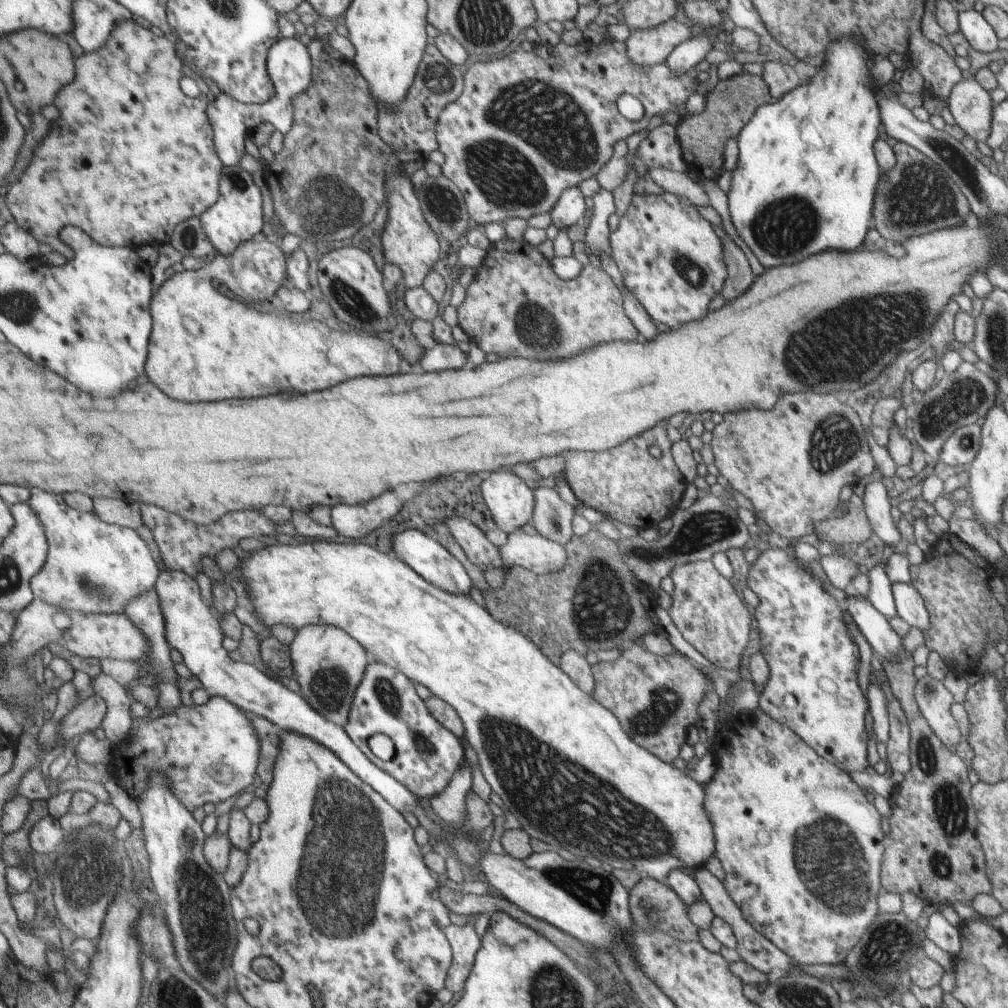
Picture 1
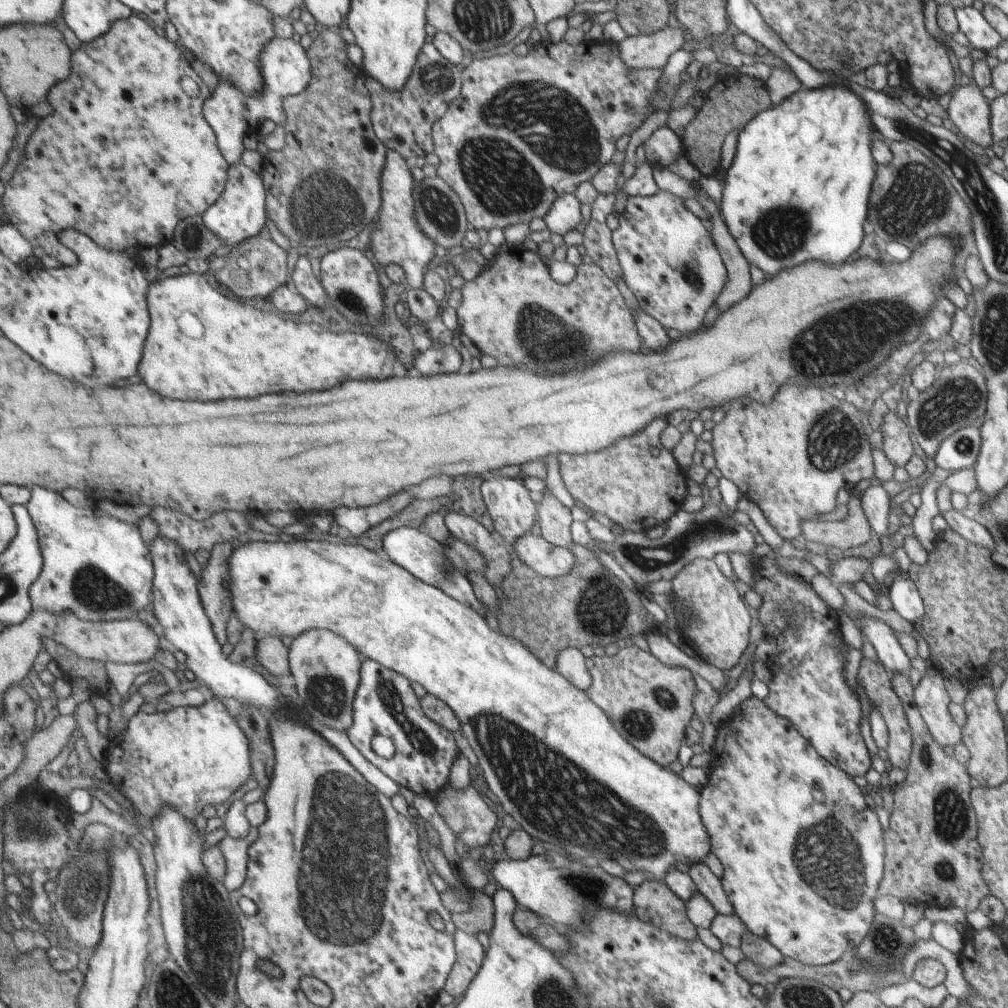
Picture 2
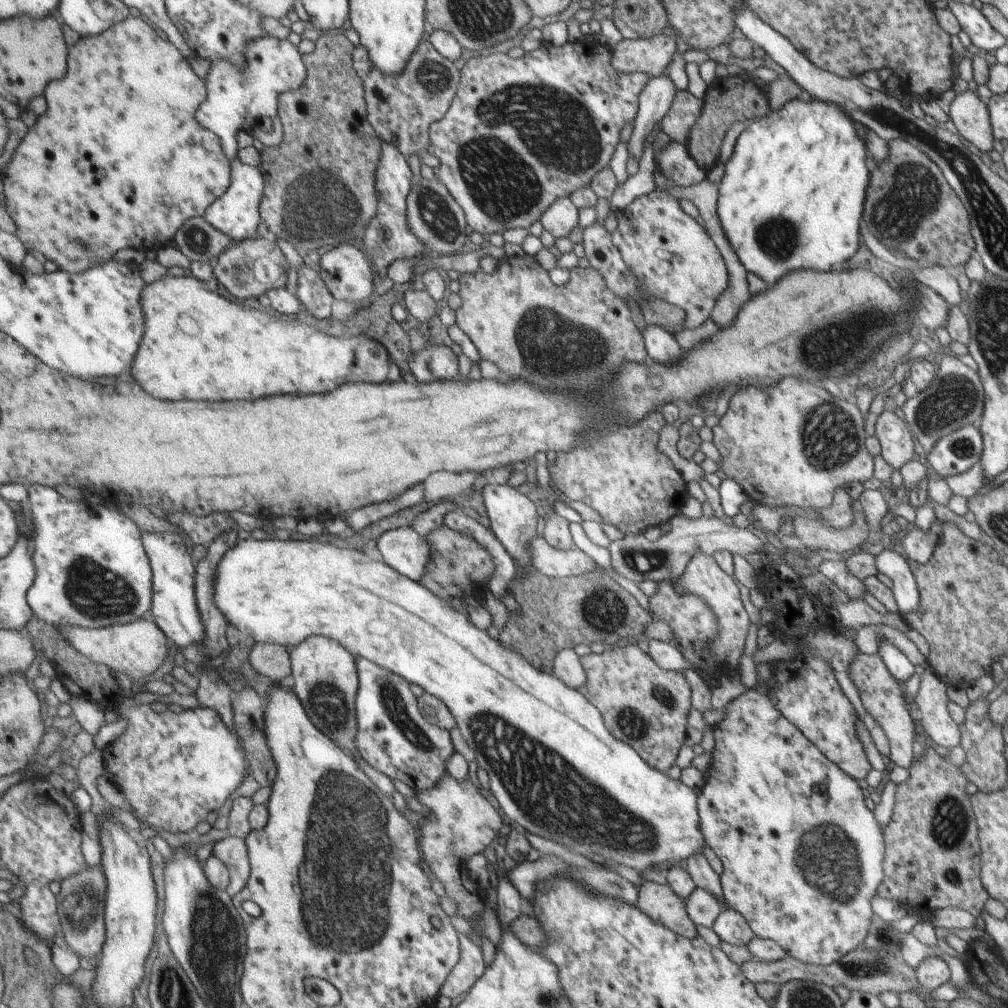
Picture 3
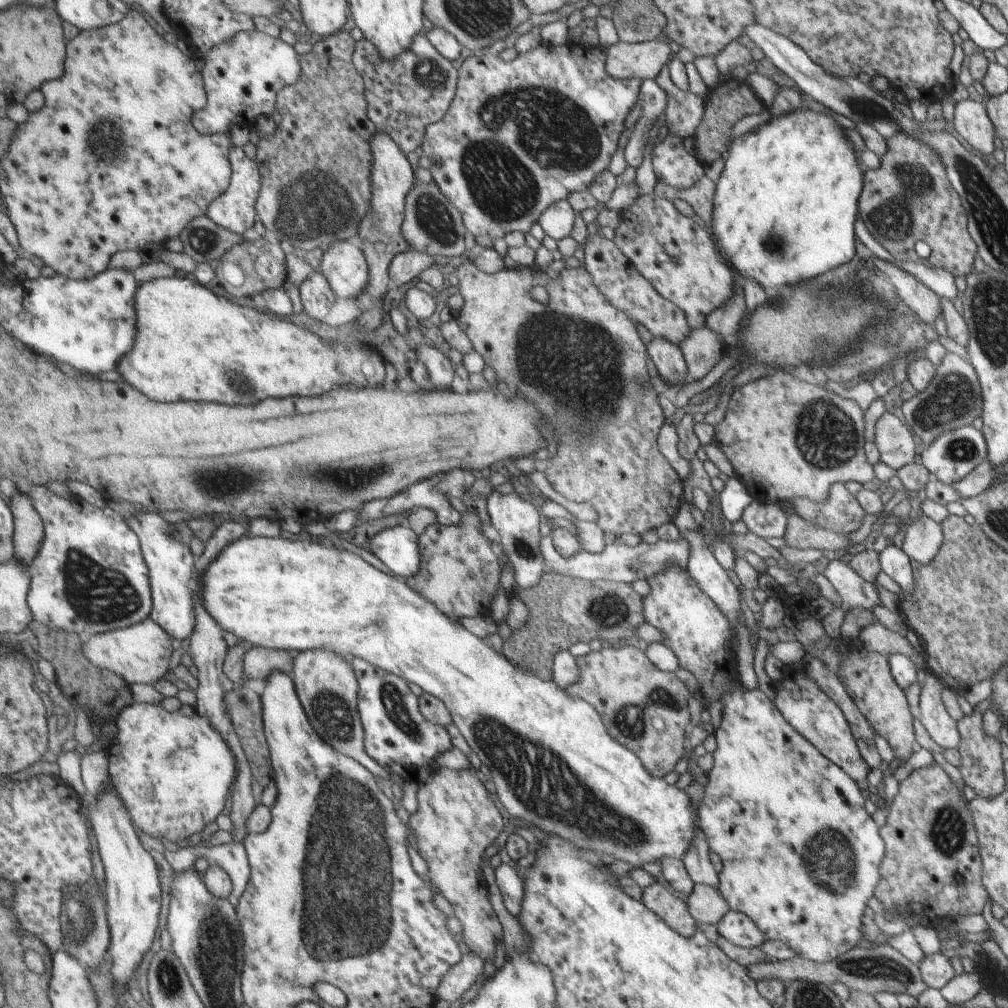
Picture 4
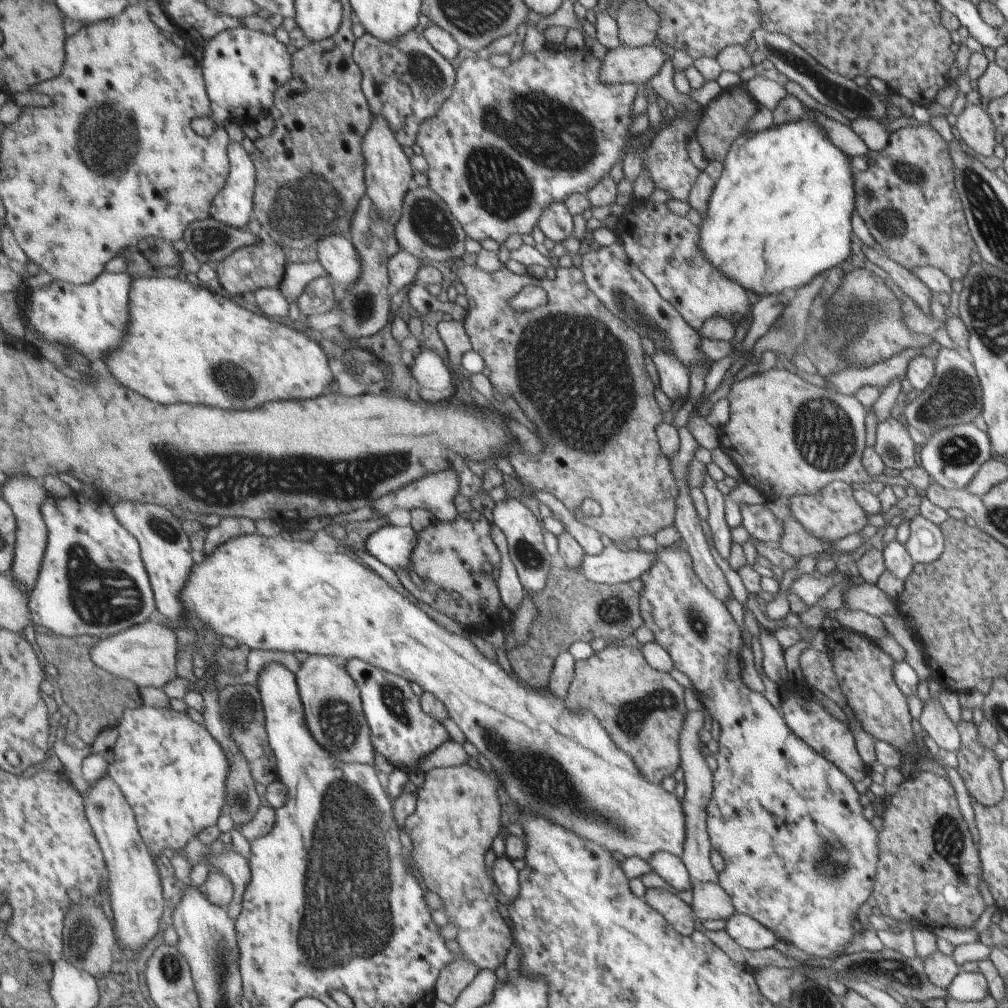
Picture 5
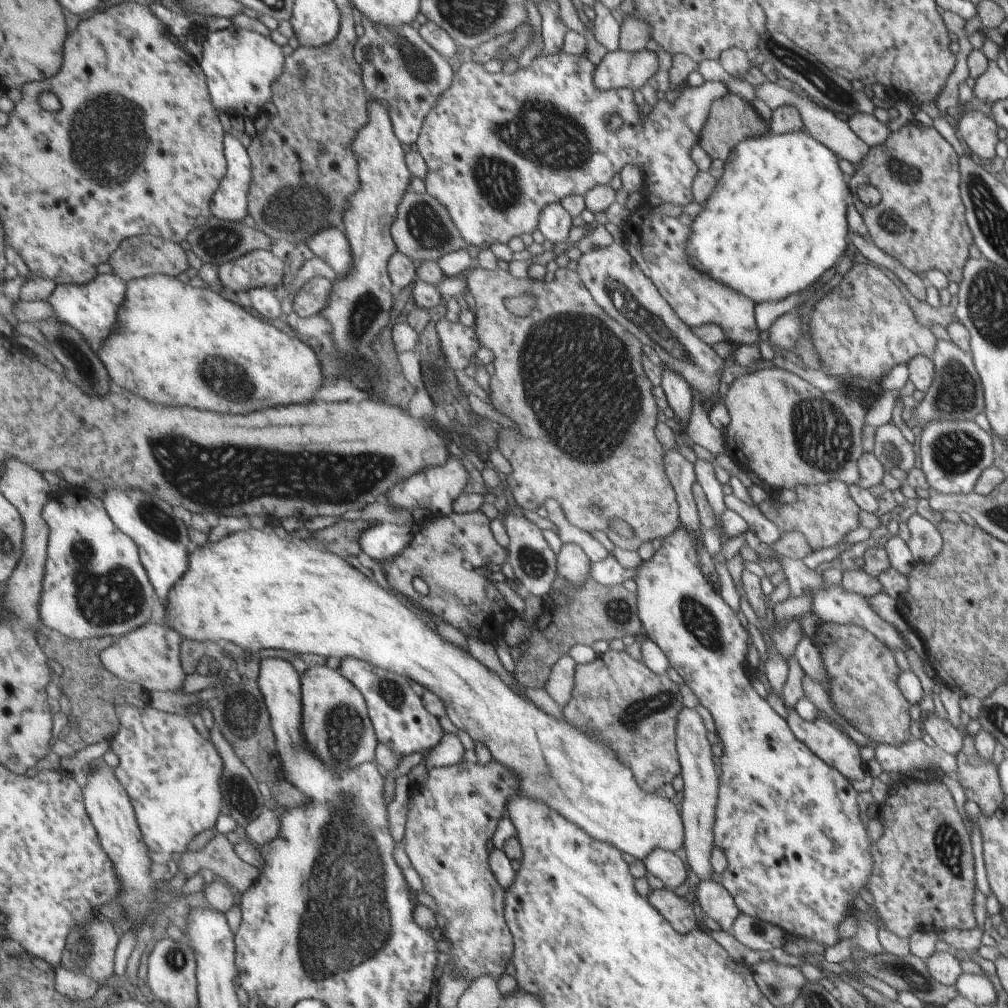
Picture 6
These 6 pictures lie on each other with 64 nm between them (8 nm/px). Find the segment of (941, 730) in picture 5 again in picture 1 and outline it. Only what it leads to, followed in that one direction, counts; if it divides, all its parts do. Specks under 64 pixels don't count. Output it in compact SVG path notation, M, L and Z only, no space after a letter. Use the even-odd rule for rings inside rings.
M924 675L916 680L915 699L920 714L928 722L939 740L946 746L955 746L961 739L957 723L950 713L950 704L954 702L951 693L942 681Z

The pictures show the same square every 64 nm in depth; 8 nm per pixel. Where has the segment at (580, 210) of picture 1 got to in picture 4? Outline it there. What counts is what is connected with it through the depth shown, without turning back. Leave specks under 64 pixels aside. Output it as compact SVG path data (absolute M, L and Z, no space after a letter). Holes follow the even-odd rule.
M565 199L557 200L548 207L537 220L540 227L543 227L543 233L558 241L569 236L575 220L575 212Z

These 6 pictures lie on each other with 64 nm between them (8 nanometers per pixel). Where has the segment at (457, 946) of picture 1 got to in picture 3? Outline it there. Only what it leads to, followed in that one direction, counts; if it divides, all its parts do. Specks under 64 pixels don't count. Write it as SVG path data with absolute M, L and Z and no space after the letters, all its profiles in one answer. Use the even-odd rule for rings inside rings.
M461 934L459 938L460 961L453 966L439 988L439 994L451 1000L468 995L486 968L479 946L469 936Z

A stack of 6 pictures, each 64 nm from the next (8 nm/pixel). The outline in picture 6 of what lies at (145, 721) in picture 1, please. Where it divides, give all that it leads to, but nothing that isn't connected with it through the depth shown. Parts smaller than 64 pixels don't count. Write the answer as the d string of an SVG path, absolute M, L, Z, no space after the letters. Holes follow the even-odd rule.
M119 699L116 702L116 714L120 721L120 729L112 740L111 750L118 757L119 764L114 769L117 778L119 778L121 783L125 786L125 790L127 790L127 793L133 802L133 806L136 809L138 824L140 825L140 830L143 834L145 843L148 845L149 853L152 854L153 862L166 866L166 864L169 864L169 862L172 861L171 858L173 858L173 854L187 851L187 846L191 844L191 840L193 840L197 834L201 834L203 830L209 830L213 827L216 828L221 816L221 808L226 804L224 801L224 790L222 788L225 762L221 757L220 750L217 749L217 746L213 744L211 740L205 740L205 738L197 732L197 728L193 726L189 717L183 716L183 714L165 713L156 710L151 706L139 708L139 706L133 706L133 704L129 704L127 700L122 699Z

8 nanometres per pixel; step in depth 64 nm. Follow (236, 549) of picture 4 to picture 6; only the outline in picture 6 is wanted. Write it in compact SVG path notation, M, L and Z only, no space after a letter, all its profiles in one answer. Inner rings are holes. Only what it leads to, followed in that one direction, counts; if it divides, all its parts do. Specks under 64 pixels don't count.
M245 530L245 532L237 532L233 536L220 542L208 541L201 548L196 548L192 553L191 562L189 562L189 570L185 572L183 579L177 582L177 586L173 588L172 595L169 596L169 608L164 610L164 622L167 626L175 628L182 637L190 640L199 640L200 642L233 642L242 650L256 653L258 650L273 649L285 650L297 655L314 654L324 656L328 661L337 663L343 659L356 659L364 661L365 663L377 667L379 669L396 673L398 676L408 677L409 680L415 681L423 687L423 689L433 692L444 705L447 718L454 724L457 729L467 733L473 742L478 742L483 745L489 752L491 760L503 764L505 768L509 768L509 772L513 772L513 776L517 778L517 796L525 796L531 800L539 800L543 804L547 804L549 808L557 812L557 816L563 816L565 820L575 824L577 828L581 828L583 832L587 833L597 841L604 841L605 844L611 844L613 848L620 849L621 852L633 856L635 859L641 861L652 851L662 849L673 852L683 846L684 844L684 826L682 817L677 813L674 804L669 798L660 796L658 792L645 792L640 788L640 784L636 778L625 766L621 766L615 756L611 754L611 750L605 744L599 744L595 738L587 738L583 726L579 728L581 732L577 732L573 724L568 721L555 722L555 718L546 714L543 710L538 708L525 696L520 696L511 691L501 680L495 672L483 666L480 662L474 659L469 650L455 646L453 643L443 642L437 634L429 632L427 626L423 624L423 620L413 614L409 608L405 608L395 592L381 590L375 582L369 582L367 578L363 578L357 570L353 570L351 566L345 564L345 558L333 552L316 550L311 548L307 542L297 541L292 538L283 539L279 534L274 534L268 530Z

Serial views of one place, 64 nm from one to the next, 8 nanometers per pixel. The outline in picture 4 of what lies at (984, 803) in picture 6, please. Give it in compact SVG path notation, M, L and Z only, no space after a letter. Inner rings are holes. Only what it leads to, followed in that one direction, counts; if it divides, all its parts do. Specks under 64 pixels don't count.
M974 709L969 716L963 716L957 721L956 726L960 737L957 752L961 756L961 762L956 768L961 773L963 783L969 786L976 796L984 798L998 796L1006 788L999 738L987 736L983 732L983 716Z

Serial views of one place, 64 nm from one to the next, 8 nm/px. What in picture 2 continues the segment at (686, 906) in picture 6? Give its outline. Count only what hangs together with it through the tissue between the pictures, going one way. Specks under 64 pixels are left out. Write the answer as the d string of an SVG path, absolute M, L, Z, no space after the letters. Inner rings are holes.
M645 880L633 890L633 909L637 920L653 924L683 940L695 940L695 928L685 916L685 906L663 882Z

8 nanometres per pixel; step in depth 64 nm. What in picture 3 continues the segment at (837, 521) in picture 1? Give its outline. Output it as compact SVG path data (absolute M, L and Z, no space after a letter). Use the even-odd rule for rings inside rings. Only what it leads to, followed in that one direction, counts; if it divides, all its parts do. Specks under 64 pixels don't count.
M853 503L852 524L849 528L833 529L818 520L809 520L804 514L792 518L792 535L799 540L805 549L828 550L845 553L866 542L869 527L864 521L857 503Z

